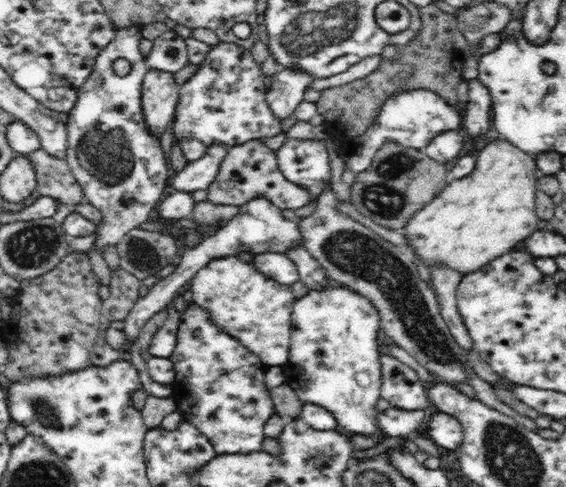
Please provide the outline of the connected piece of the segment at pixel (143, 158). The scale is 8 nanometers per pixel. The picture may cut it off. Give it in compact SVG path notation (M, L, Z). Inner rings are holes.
M117 28L113 41L97 55L91 75L78 90L73 109L68 111L66 161L86 199L102 215L102 220L96 226L96 241L90 249L97 253L101 253L107 245L116 245L129 230L139 228L143 221L147 221L149 213L159 203L159 197L163 197L169 179L168 160L161 148L160 138L148 130L141 107L141 90L148 72L145 57L139 52L139 41L142 38L141 28ZM120 57L127 59L131 65L131 71L125 76L119 76L113 71L113 62Z

